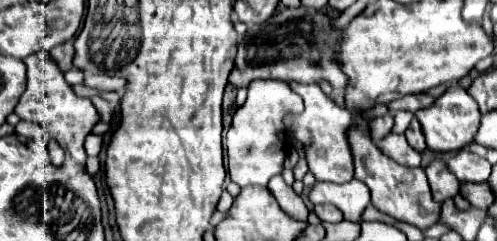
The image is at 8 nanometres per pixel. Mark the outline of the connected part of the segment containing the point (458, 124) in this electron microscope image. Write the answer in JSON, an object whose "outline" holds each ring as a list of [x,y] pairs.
{"outline":[[[450,84],[446,88],[446,92],[434,100],[432,106],[428,106],[424,110],[418,110],[416,118],[422,126],[428,148],[436,150],[436,152],[462,150],[464,146],[468,146],[474,140],[474,134],[480,126],[480,110],[474,102],[474,98],[466,92],[466,88],[462,88],[458,84],[456,86]]]}

